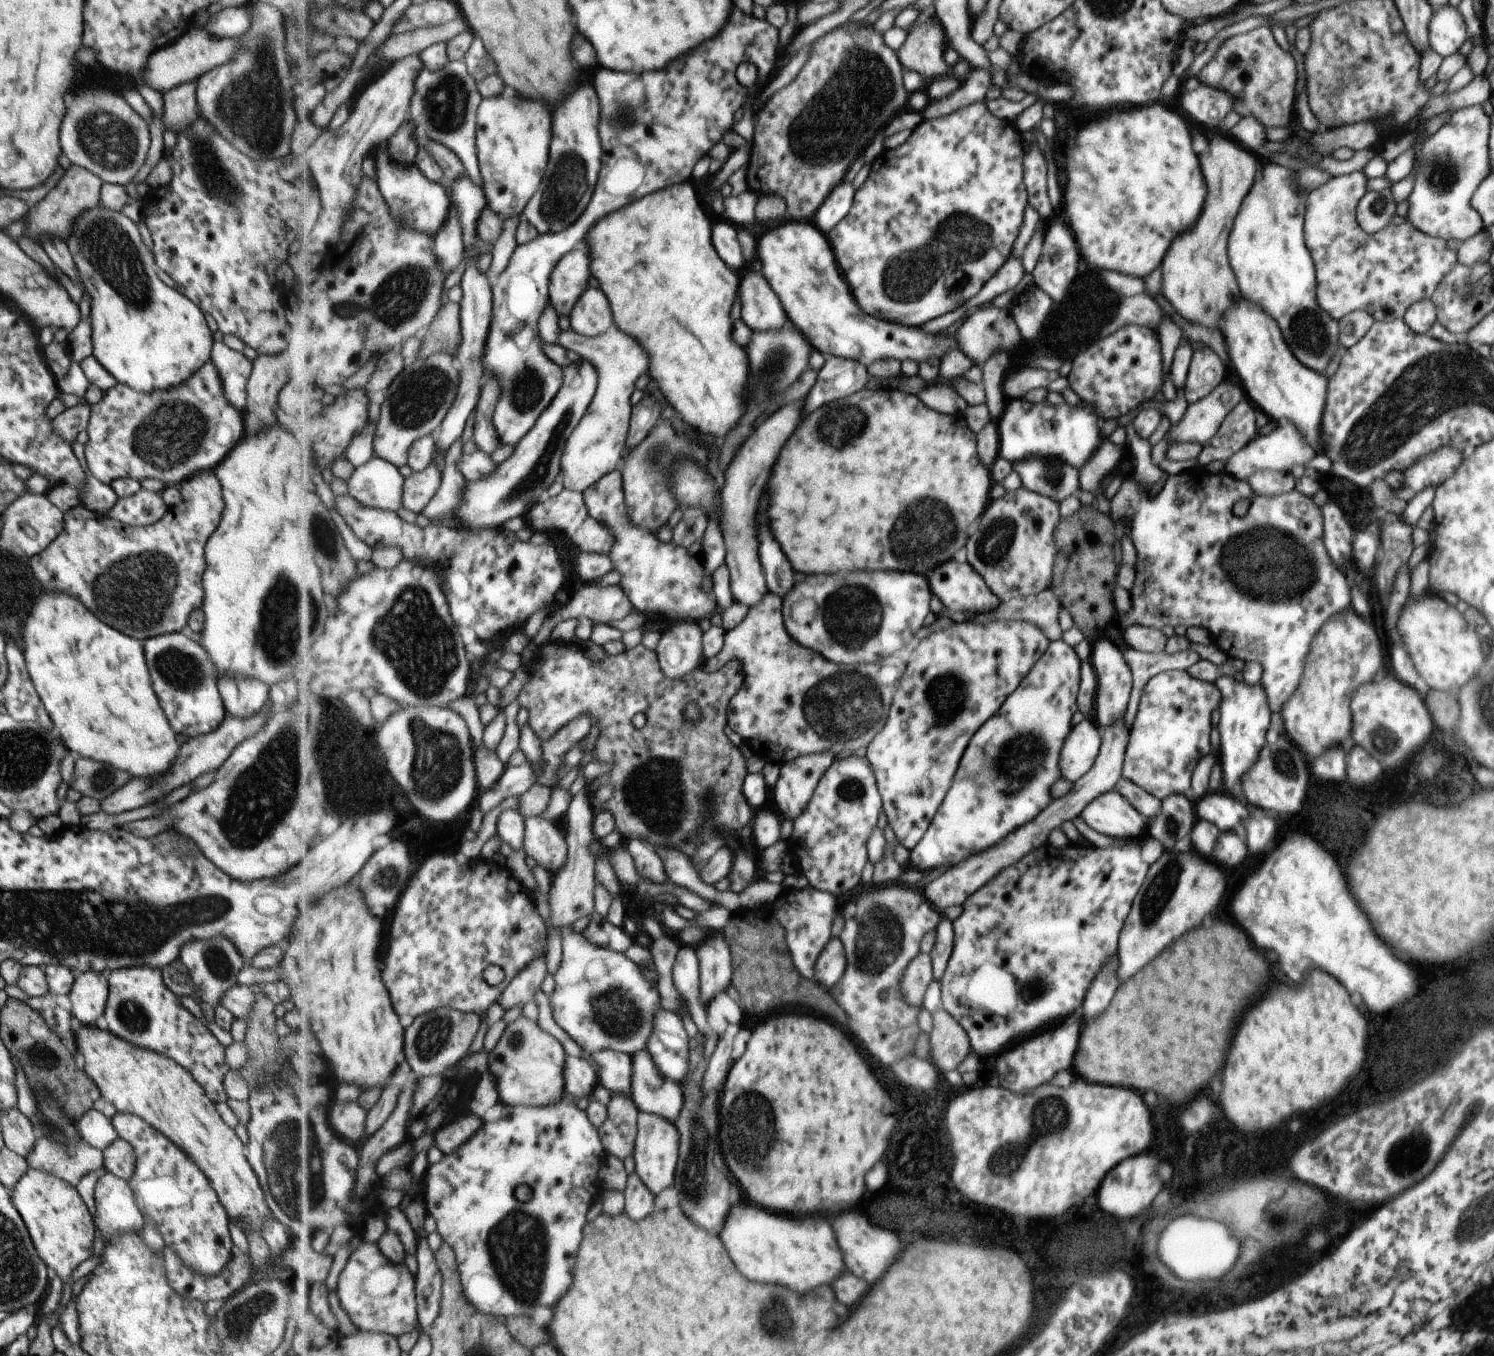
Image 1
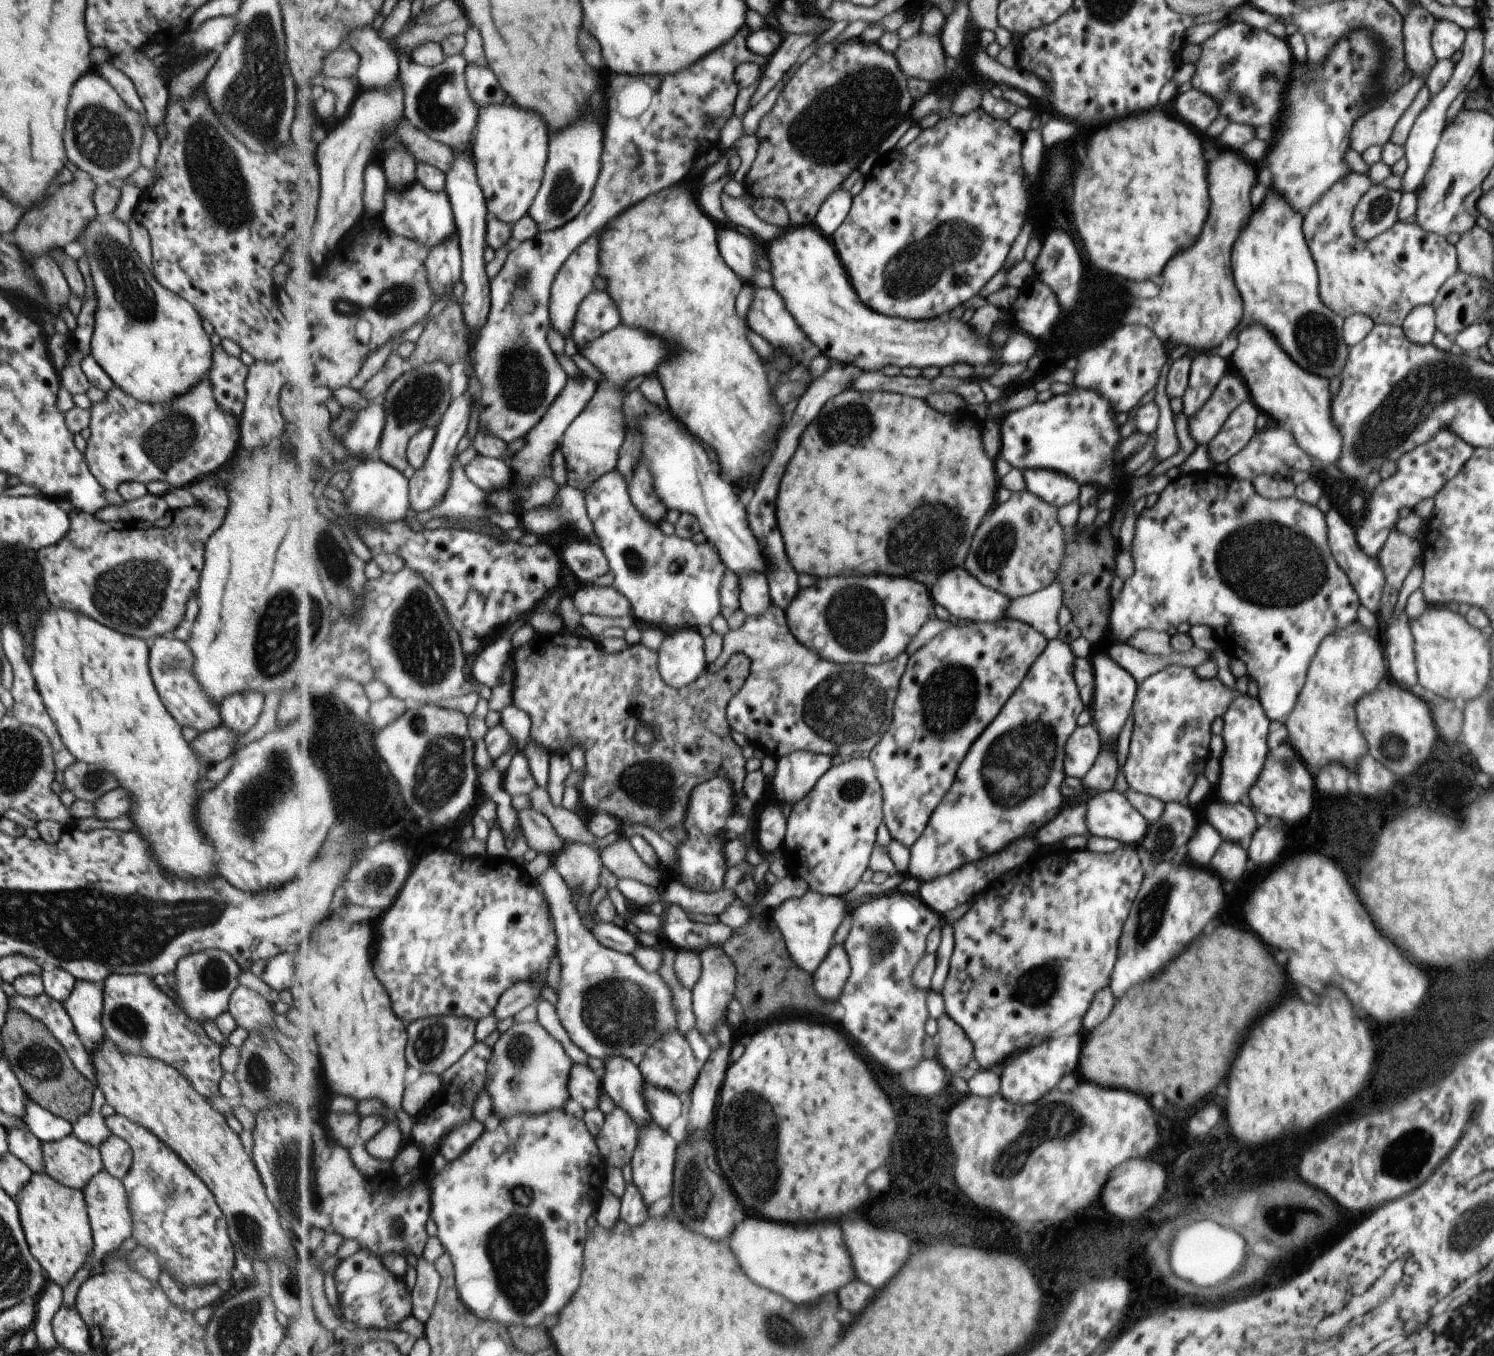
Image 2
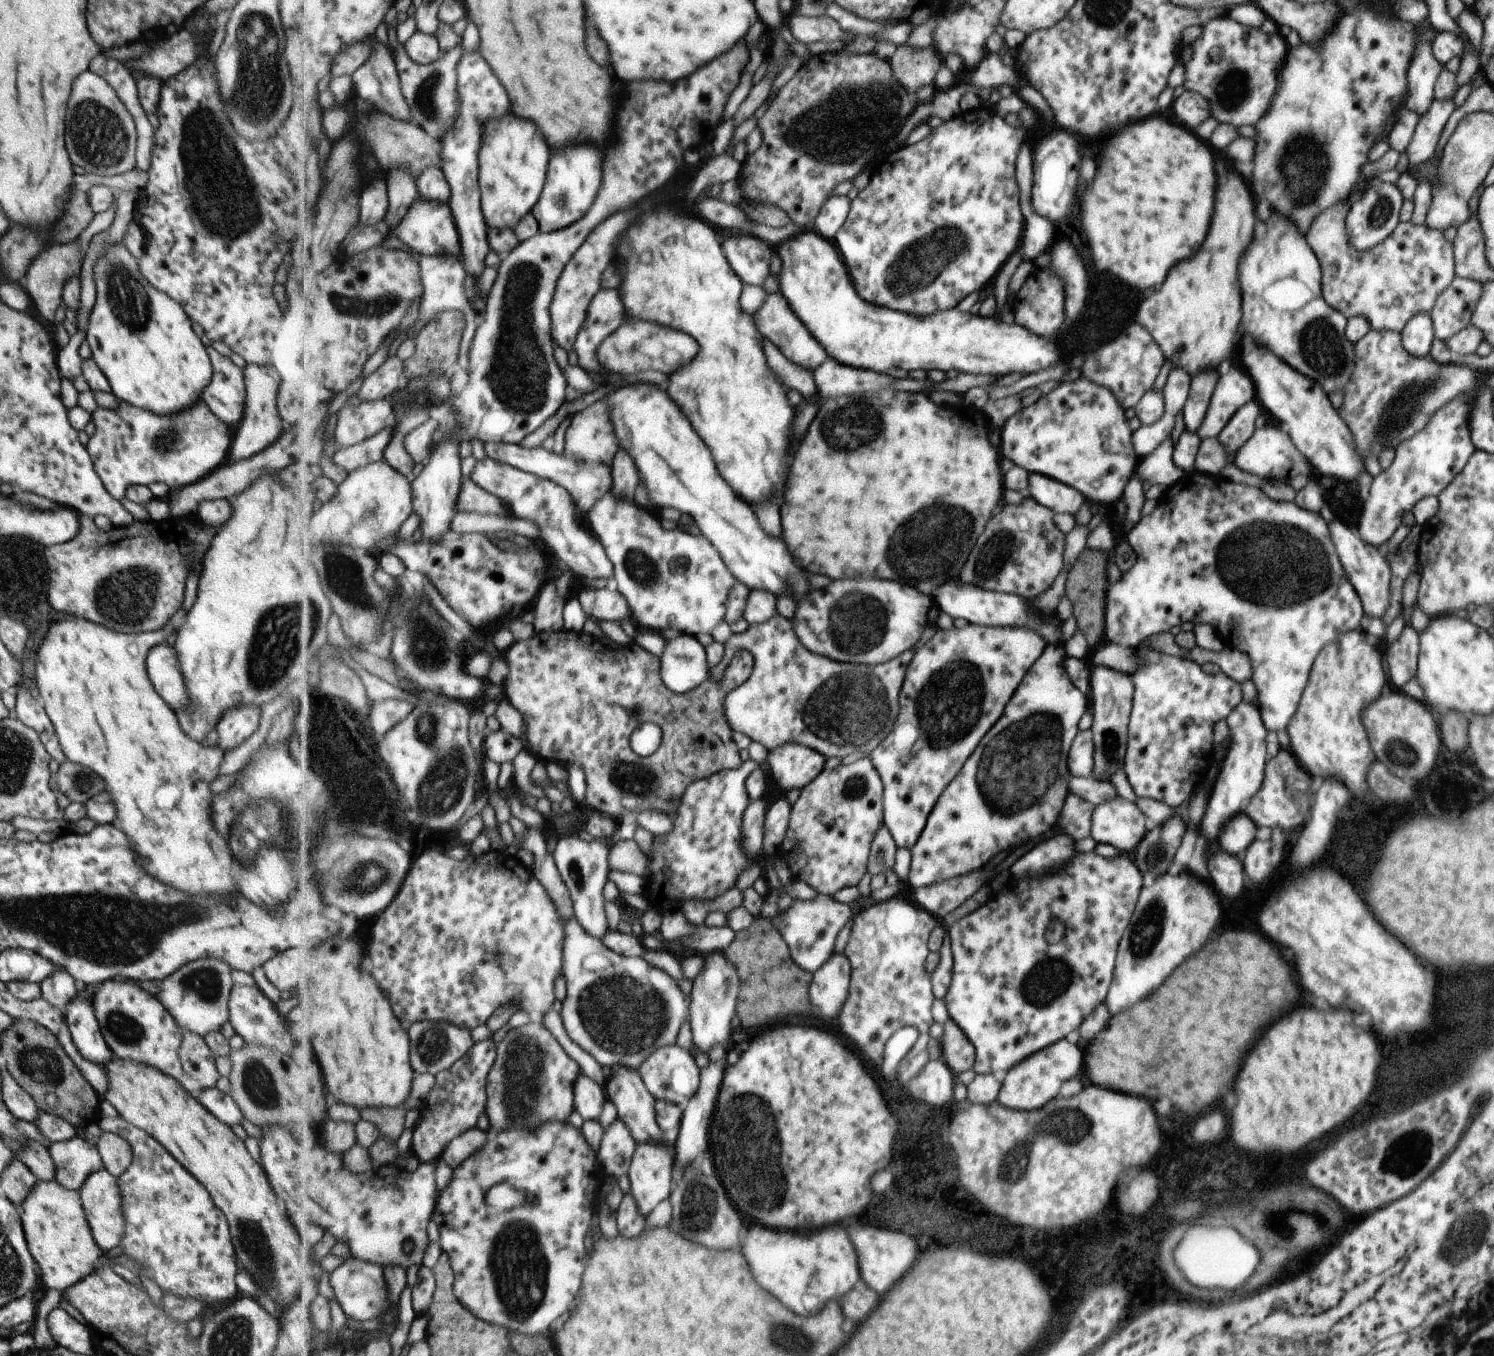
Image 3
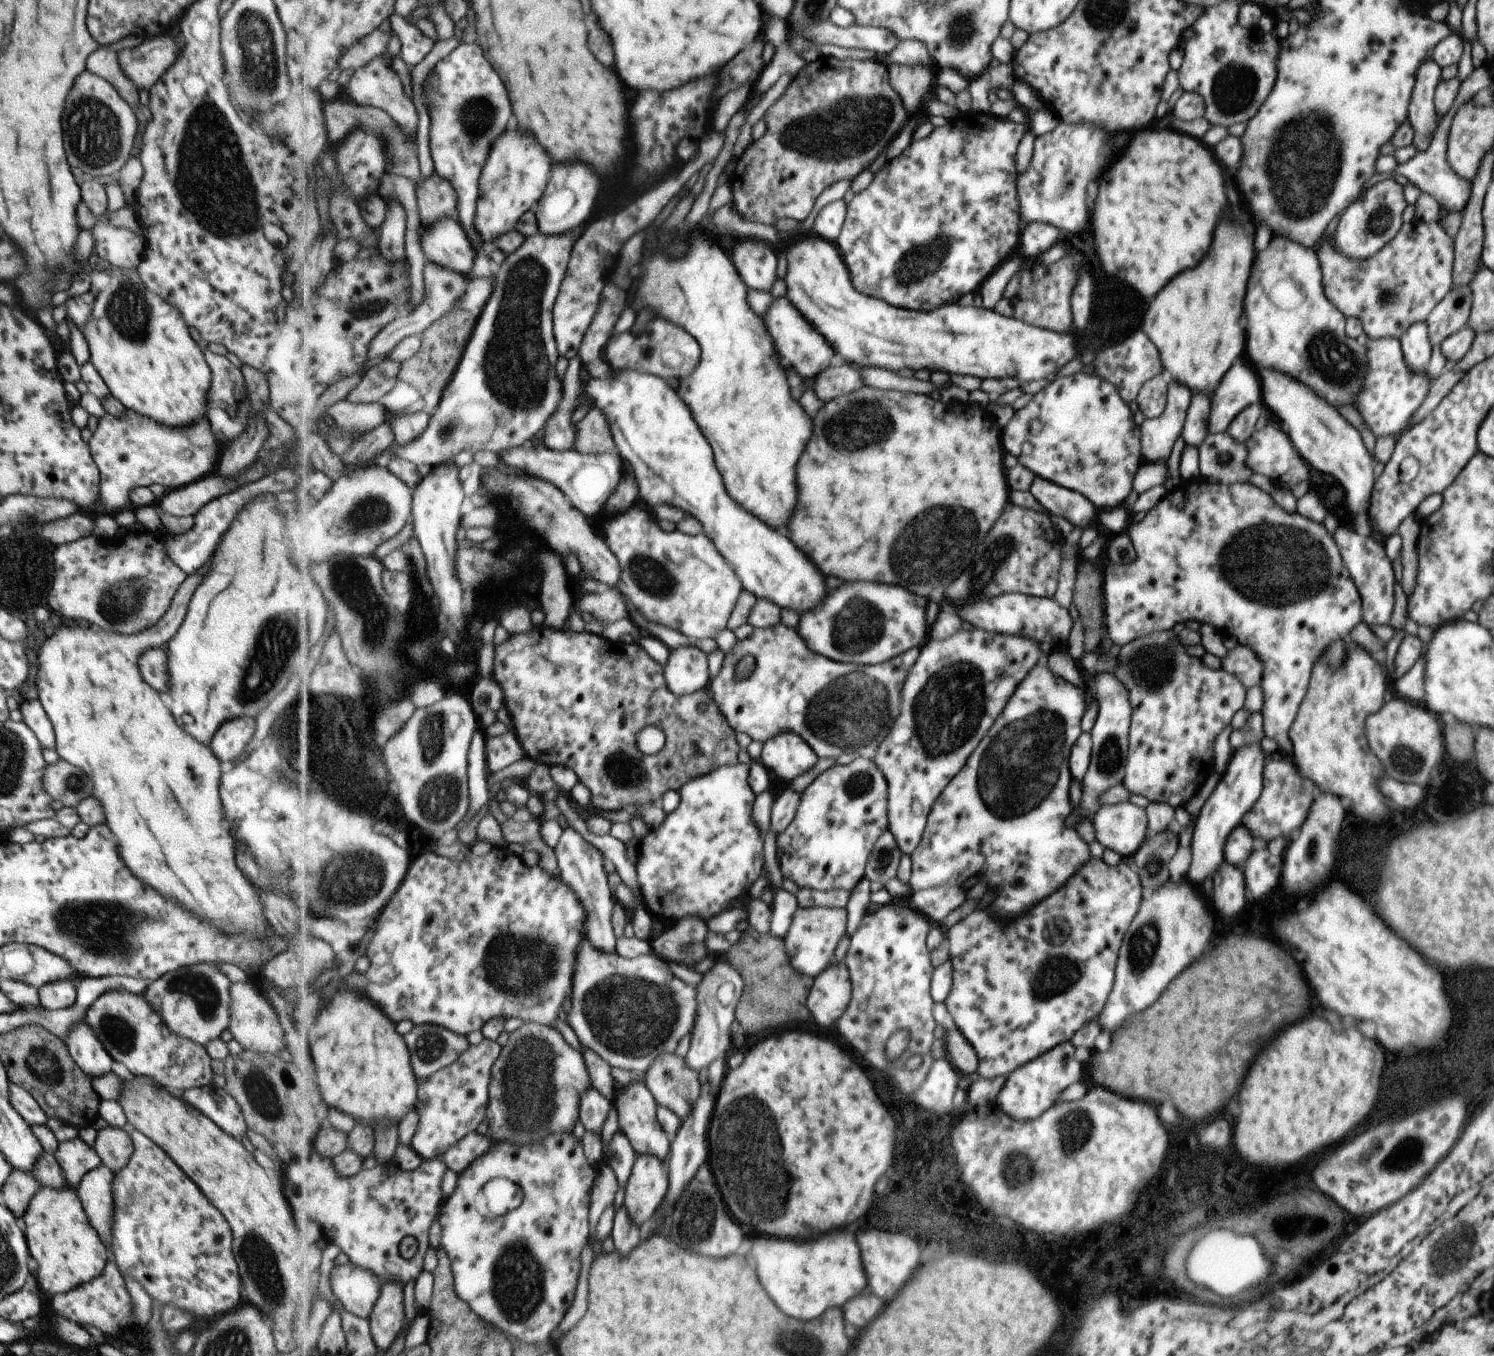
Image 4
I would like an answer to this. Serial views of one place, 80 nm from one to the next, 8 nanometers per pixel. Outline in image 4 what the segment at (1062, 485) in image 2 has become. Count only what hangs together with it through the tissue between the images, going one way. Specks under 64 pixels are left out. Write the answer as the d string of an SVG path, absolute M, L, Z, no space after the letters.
M1034 475L1028 491L1051 515L1063 516L1082 530L1097 523L1097 510L1080 492Z

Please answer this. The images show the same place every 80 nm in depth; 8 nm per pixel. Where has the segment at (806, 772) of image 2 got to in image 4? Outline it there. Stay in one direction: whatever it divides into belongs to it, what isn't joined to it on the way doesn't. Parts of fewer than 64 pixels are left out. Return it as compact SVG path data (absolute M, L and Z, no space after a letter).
M785 732L763 744L760 759L786 784L809 772L820 755L797 733Z

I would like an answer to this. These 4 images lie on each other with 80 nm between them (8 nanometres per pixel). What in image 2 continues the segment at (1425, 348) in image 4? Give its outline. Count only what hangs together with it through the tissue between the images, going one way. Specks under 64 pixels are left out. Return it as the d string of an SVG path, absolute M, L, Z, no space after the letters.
M1419 305L1403 319L1402 331L1411 342L1424 345L1432 342L1435 332L1434 310L1429 305Z

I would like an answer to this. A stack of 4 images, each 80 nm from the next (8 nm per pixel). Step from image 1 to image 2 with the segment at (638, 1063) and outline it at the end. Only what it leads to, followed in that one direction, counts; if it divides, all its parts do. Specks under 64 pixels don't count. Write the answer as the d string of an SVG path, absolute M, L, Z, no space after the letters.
M644 1082L646 1086L646 1103L655 1122L665 1130L683 1114L683 1100L679 1093L671 1089L662 1089L654 1084Z

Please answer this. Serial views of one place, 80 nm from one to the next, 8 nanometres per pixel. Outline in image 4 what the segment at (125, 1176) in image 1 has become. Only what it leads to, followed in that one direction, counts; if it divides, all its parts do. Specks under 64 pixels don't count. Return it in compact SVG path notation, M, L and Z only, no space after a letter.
M97 1127L91 1146L97 1153L100 1164L106 1166L113 1174L127 1164L133 1152L132 1142L126 1128Z

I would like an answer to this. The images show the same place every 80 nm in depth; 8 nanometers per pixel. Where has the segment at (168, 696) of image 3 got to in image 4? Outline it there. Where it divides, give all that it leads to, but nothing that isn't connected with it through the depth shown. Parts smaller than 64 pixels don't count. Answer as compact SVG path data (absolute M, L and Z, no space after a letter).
M159 646L147 649L139 658L141 678L155 688L157 692L167 692L167 657L166 650Z

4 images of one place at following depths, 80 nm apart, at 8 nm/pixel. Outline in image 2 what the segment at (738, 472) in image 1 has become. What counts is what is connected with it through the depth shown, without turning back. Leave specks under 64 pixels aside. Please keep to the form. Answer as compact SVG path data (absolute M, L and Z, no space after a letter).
M763 574L741 576L741 596L741 609L746 616L758 618L771 608L771 592Z

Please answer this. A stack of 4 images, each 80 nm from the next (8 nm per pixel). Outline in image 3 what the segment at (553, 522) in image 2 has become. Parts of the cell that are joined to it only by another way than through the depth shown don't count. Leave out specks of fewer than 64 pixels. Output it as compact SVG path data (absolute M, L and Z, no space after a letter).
M455 513L455 516L451 519L451 528L463 534L473 532L501 532L501 530L509 530L511 532L519 532L521 536L529 536L529 538L534 541L537 540L537 543L539 543L539 538L537 538L537 536L541 536L541 528L535 526L533 520L523 520L523 518L515 518L515 516L483 516L483 514L479 513Z

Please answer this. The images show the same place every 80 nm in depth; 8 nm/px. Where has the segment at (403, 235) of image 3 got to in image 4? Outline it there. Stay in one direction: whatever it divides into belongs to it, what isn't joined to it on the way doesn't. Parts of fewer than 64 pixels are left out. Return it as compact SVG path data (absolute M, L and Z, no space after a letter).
M451 217L434 218L427 228L420 220L419 232L420 248L426 260L469 277L478 252L457 220Z

